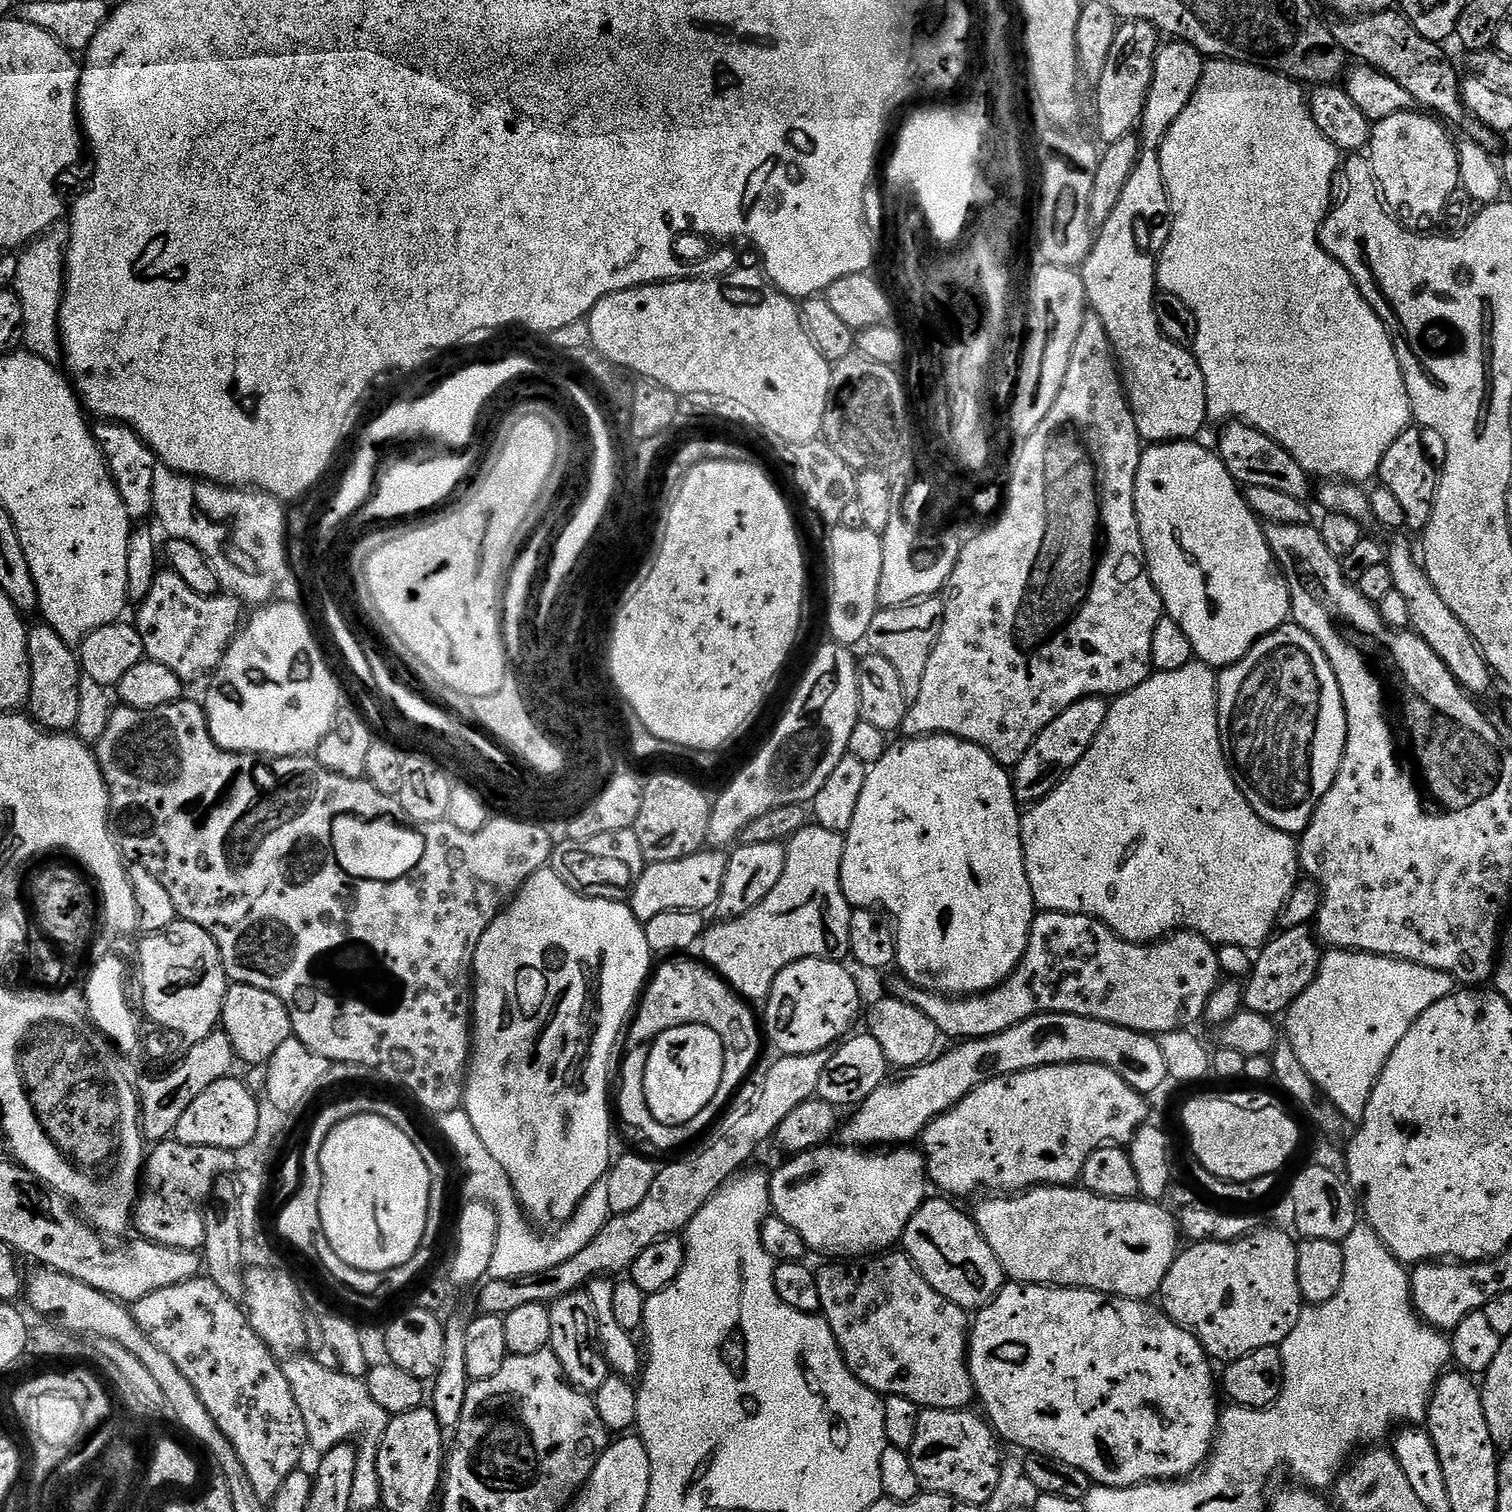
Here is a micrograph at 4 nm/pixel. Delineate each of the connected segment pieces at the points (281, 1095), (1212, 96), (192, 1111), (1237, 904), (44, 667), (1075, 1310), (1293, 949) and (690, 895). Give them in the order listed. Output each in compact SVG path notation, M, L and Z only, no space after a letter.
M291 1039L282 1042L278 1050L274 1050L274 1058L270 1058L264 1072L262 1091L268 1100L280 1112L300 1112L319 1092L332 1088L335 1084L348 1084L351 1080L360 1080L366 1076L366 1069L361 1064L350 1062L334 1062L330 1058L322 1058L307 1048L301 1040Z
M1223 58L1213 59L1205 67L1204 77L1200 79L1200 85L1194 94L1194 98L1190 98L1186 110L1182 110L1182 114L1178 114L1178 118L1172 123L1170 130L1164 135L1164 140L1160 143L1162 178L1168 191L1168 202L1172 205L1172 229L1168 235L1166 246L1160 255L1160 261L1156 263L1156 282L1159 291L1176 292L1178 298L1182 298L1182 302L1186 302L1186 306L1190 306L1190 310L1194 314L1194 322L1196 323L1194 355L1198 366L1202 370L1202 378L1206 382L1206 406L1208 407L1209 421L1220 420L1219 422L1228 422L1233 420L1246 424L1249 428L1258 429L1259 432L1266 434L1274 442L1278 442L1278 446L1286 449L1290 454L1290 458L1294 458L1294 462L1298 462L1298 466L1302 466L1302 470L1307 472L1309 477L1324 476L1320 478L1323 478L1325 481L1339 480L1347 481L1350 484L1363 485L1365 483L1364 480L1370 479L1371 476L1373 479L1379 473L1382 454L1386 454L1386 449L1390 446L1390 442L1394 442L1394 438L1398 438L1398 434L1402 434L1413 423L1413 418L1410 398L1408 397L1406 382L1402 374L1402 366L1398 362L1398 354L1394 350L1394 342L1390 338L1386 326L1380 321L1374 309L1366 302L1366 298L1360 292L1360 287L1354 282L1354 278L1350 273L1320 245L1320 226L1324 223L1325 216L1328 215L1333 207L1332 183L1335 180L1337 183L1338 169L1341 167L1341 164L1342 153L1340 149L1332 145L1330 138L1326 138L1326 134L1322 134L1322 130L1318 130L1318 122L1314 122L1312 109L1306 103L1305 89L1297 81L1289 80L1287 76L1281 76L1279 72L1270 72L1266 68L1257 68L1254 64L1241 64L1235 60Z
M243 1079L240 1080L219 1080L214 1082L214 1086L209 1086L202 1094L198 1094L198 1098L194 1098L194 1102L190 1102L188 1109L182 1113L174 1139L186 1146L210 1146L227 1152L236 1152L252 1143L262 1122L260 1104L252 1097L253 1089Z
M1193 662L1182 666L1182 670L1153 671L1146 682L1134 686L1134 690L1124 692L1109 703L1106 722L1102 722L1102 730L1098 730L1090 750L1086 750L1084 757L1066 773L1064 781L1049 796L1043 796L1023 813L1020 821L1026 874L1030 878L1030 890L1034 894L1037 909L1069 912L1100 920L1120 939L1132 944L1152 944L1171 933L1183 930L1197 932L1213 946L1229 944L1256 950L1273 935L1282 906L1298 883L1298 873L1301 871L1300 853L1293 833L1283 832L1267 824L1253 810L1250 802L1246 802L1242 790L1238 790L1238 782L1234 782L1222 750L1218 726L1217 679L1217 669L1208 664Z
M33 623L28 630L28 657L32 667L32 681L26 708L31 719L47 731L71 733L84 708L84 700L80 697L80 661L73 645L62 642L62 638L50 625Z
M1015 1282L1005 1283L1000 1292L986 1307L979 1309L975 1313L974 1319L970 1324L970 1335L968 1337L968 1369L972 1375L972 1384L976 1387L975 1399L980 1400L980 1404L984 1407L983 1415L986 1417L991 1429L996 1433L997 1437L1005 1445L1013 1444L1016 1448L1024 1448L1025 1453L1037 1452L1043 1456L1049 1456L1055 1460L1061 1460L1063 1464L1074 1466L1078 1470L1082 1470L1097 1485L1105 1488L1129 1488L1135 1484L1147 1484L1149 1482L1171 1482L1186 1476L1191 1476L1207 1461L1209 1452L1212 1451L1212 1441L1216 1439L1218 1431L1218 1407L1216 1408L1216 1392L1218 1396L1218 1380L1212 1377L1213 1361L1210 1359L1204 1347L1200 1344L1200 1339L1192 1335L1192 1333L1175 1324L1169 1316L1164 1315L1159 1307L1153 1306L1151 1303L1142 1300L1124 1300L1121 1296L1108 1296L1104 1292L1095 1292L1089 1288L1057 1288L1047 1284L1017 1284Z
M1311 927L1286 928L1279 934L1273 935L1259 949L1244 984L1244 1008L1269 1018L1276 1018L1279 1012L1280 1015L1287 1013L1306 986L1310 986L1320 968L1322 955L1321 945Z
M704 848L674 862L648 864L629 895L629 908L643 924L666 910L690 909L703 913L713 909L721 896L728 857L723 849Z

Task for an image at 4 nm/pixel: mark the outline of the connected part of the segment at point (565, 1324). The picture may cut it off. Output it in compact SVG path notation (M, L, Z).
M587 1291L571 1292L558 1298L550 1306L550 1351L556 1355L562 1366L564 1376L572 1387L582 1392L595 1394L602 1382L610 1374L608 1363L596 1342L596 1323L594 1322L594 1302L590 1302Z

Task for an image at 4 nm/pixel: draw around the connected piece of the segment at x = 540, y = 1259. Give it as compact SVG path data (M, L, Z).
M463 1107L455 1108L452 1112L439 1113L438 1120L440 1120L441 1134L448 1139L449 1146L456 1151L457 1158L464 1163L464 1168L468 1171L468 1177L464 1180L465 1194L473 1201L490 1205L496 1212L498 1246L494 1246L494 1259L491 1260L488 1271L491 1279L522 1278L526 1274L538 1274L542 1270L550 1270L550 1266L558 1266L558 1262L566 1262L566 1258L574 1258L578 1250L585 1248L596 1237L598 1219L596 1220L595 1195L589 1194L580 1201L571 1220L561 1223L555 1229L556 1236L539 1236L535 1232L537 1229L533 1221L520 1207L520 1199L516 1197L516 1191L506 1170L502 1170L494 1154L490 1154L490 1150L482 1146L482 1138L478 1138L478 1130L474 1130L474 1122L470 1122Z

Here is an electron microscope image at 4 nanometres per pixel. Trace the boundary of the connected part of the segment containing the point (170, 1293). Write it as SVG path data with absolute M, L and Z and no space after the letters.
M207 1278L187 1280L178 1286L154 1290L154 1294L146 1294L146 1298L131 1305L130 1311L141 1330L171 1358L198 1398L202 1398L202 1406L210 1410L210 1418L218 1422L218 1430L222 1430L230 1446L234 1446L234 1454L238 1454L238 1462L242 1462L246 1478L250 1478L258 1498L272 1501L282 1482L286 1482L286 1478L301 1467L300 1459L308 1444L306 1421L294 1400L281 1361L271 1348L265 1346L262 1338L258 1338L250 1326L247 1311L237 1301L226 1298L226 1294L222 1294L222 1290L218 1290L218 1286Z

